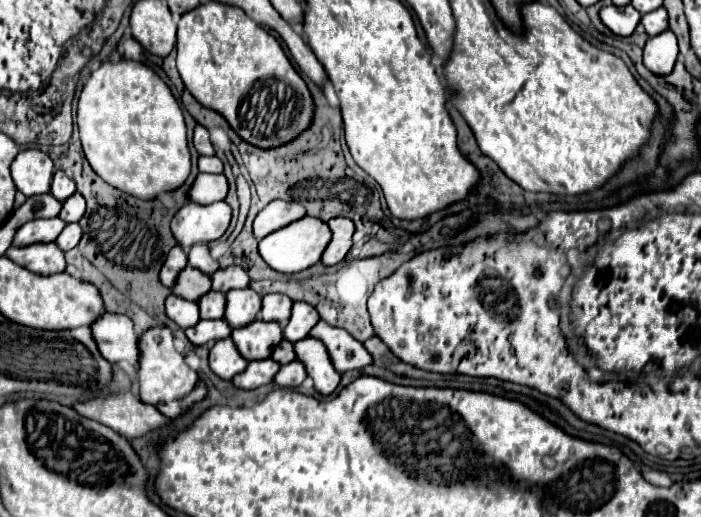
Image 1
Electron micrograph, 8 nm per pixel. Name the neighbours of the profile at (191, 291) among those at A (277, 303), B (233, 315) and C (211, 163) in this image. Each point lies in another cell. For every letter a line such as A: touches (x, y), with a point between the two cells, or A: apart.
A: apart
B: apart
C: apart

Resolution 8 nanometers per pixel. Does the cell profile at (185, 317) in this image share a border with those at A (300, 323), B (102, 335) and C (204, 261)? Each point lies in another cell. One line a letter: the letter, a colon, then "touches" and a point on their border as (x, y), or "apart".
A: apart
B: apart
C: apart

